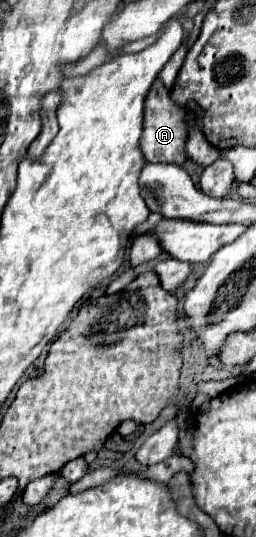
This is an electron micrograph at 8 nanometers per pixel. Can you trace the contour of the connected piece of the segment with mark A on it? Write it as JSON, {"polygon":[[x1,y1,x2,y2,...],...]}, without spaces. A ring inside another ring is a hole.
{"polygon":[[157,78,155,86,151,86,151,94,147,94,147,106,143,110,143,138,141,138,141,146,143,146,143,158,147,158,147,162,171,162,171,164,185,164,185,116,183,110,171,100,169,90,165,88,165,84]]}

